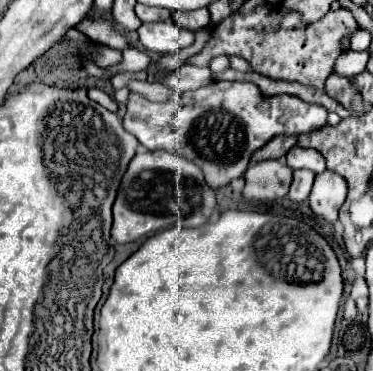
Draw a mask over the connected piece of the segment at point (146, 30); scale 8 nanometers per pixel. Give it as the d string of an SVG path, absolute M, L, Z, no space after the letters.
M175 21L143 23L137 33L143 47L155 53L175 53L195 41L195 33L181 25L175 25Z

